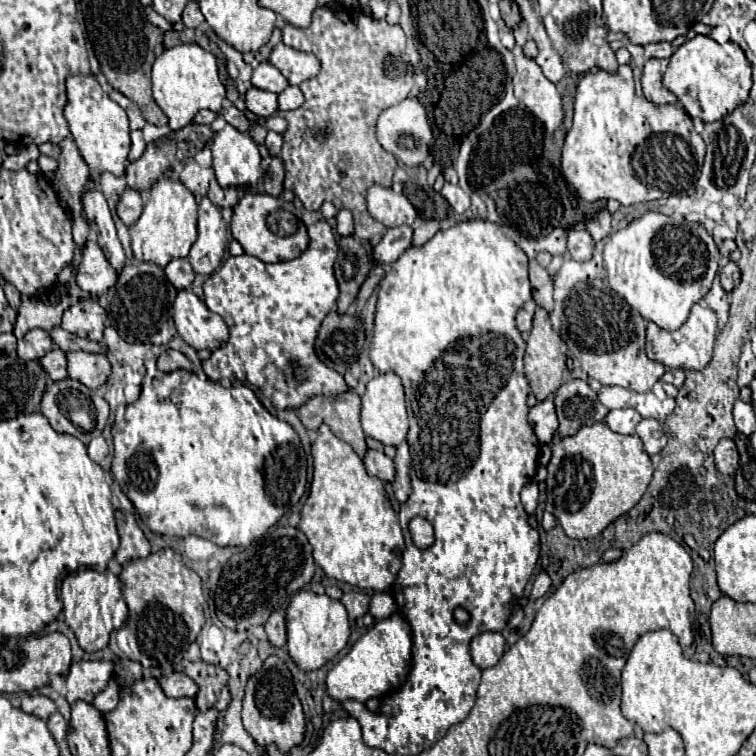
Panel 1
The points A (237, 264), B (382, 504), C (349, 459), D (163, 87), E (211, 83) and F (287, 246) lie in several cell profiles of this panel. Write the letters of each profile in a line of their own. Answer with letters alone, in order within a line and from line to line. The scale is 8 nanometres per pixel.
A
B C
D E
F

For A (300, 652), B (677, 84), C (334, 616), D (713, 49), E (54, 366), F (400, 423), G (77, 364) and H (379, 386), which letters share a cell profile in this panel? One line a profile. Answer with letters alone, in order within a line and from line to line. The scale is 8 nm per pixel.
A C
B D
E
F H
G

